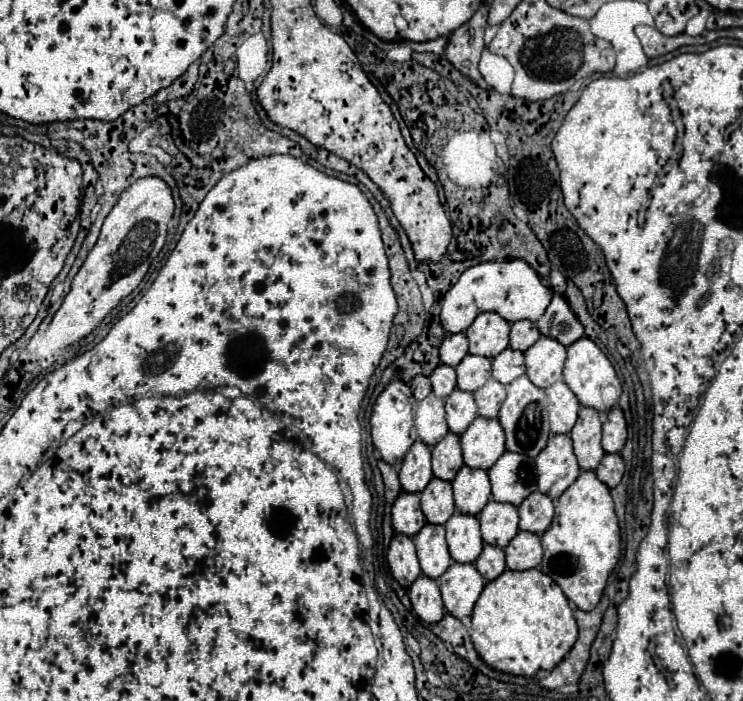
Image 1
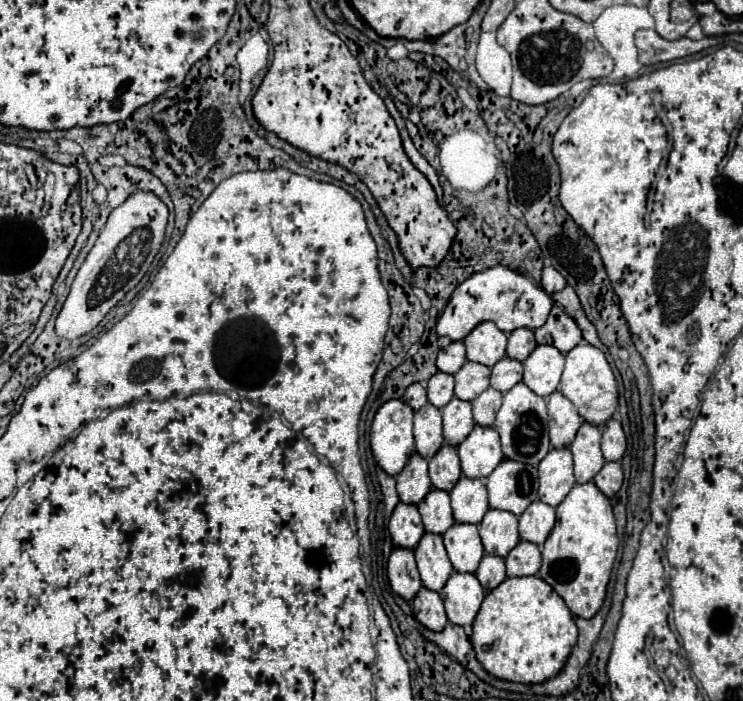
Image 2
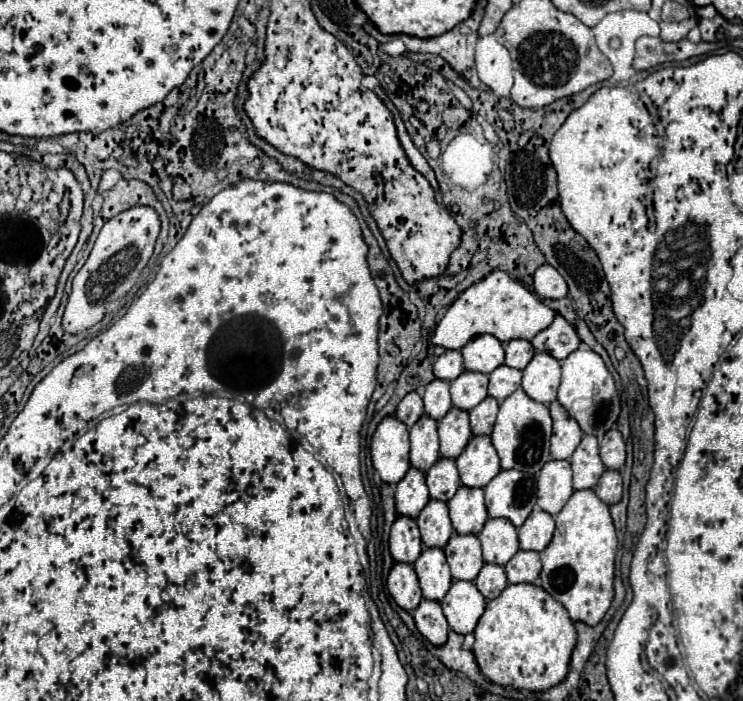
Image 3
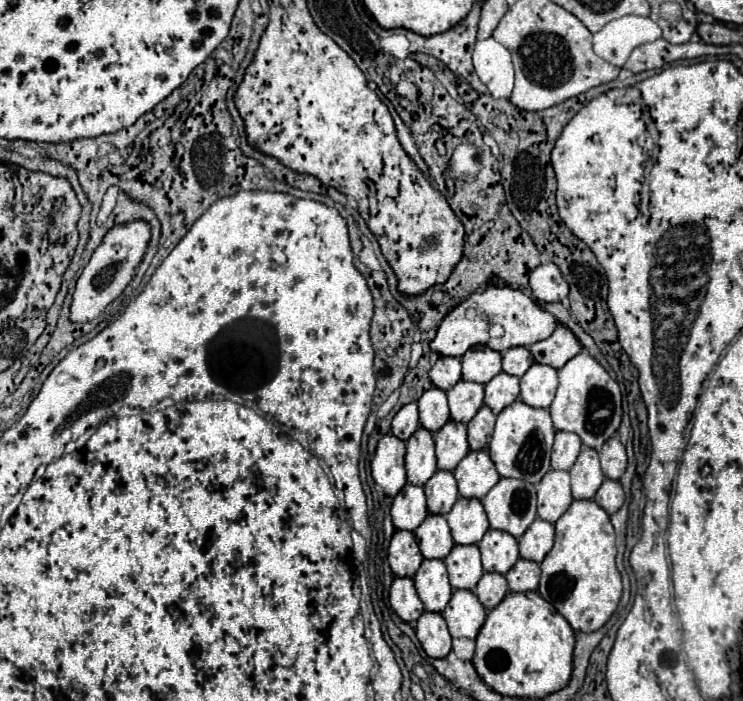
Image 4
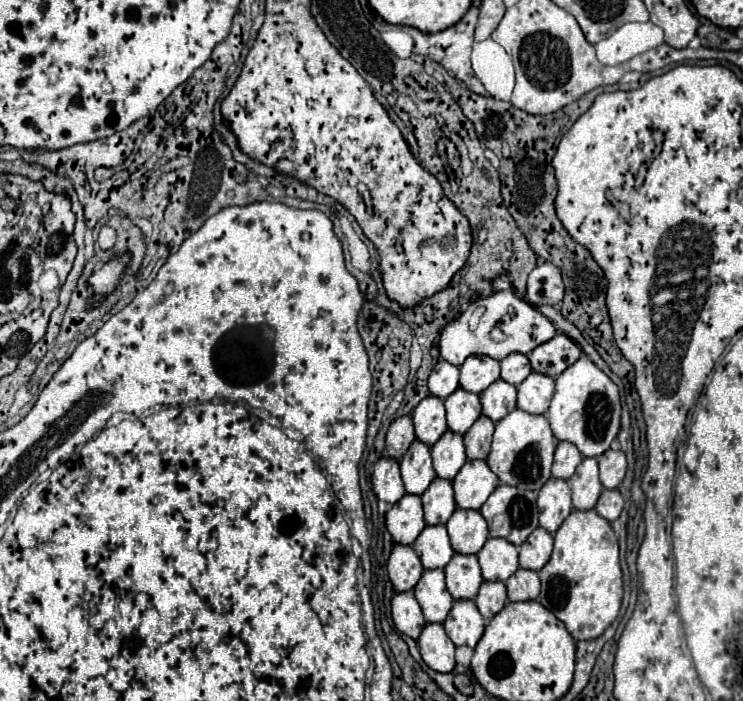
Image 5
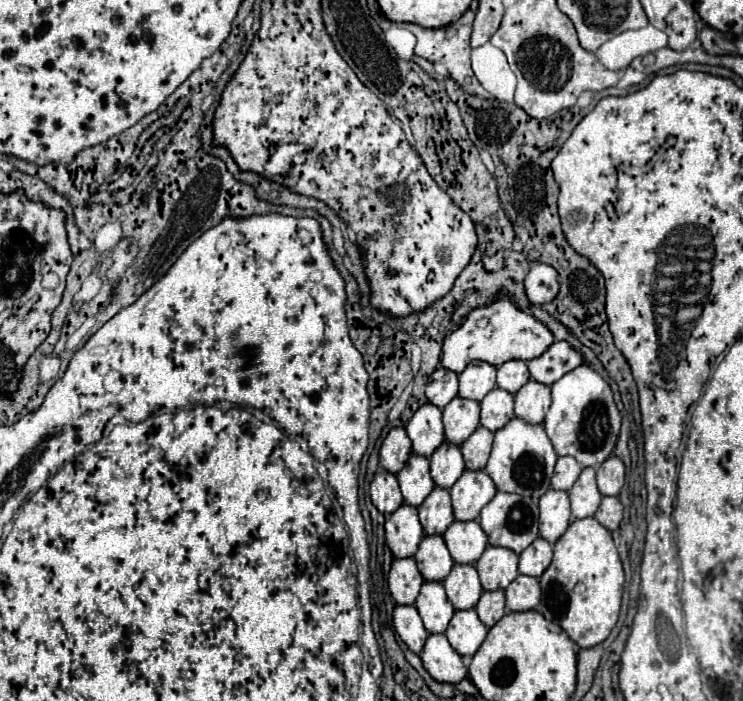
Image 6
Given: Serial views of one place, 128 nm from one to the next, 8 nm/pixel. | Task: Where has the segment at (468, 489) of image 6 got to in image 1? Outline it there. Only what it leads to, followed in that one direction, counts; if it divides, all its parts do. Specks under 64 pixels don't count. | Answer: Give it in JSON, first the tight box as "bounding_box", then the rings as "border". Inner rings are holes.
{"bounding_box":[462,416,504,470],"border":[[[478,416],[462,434],[464,464],[470,468],[488,470],[504,454],[504,428],[498,418]]]}

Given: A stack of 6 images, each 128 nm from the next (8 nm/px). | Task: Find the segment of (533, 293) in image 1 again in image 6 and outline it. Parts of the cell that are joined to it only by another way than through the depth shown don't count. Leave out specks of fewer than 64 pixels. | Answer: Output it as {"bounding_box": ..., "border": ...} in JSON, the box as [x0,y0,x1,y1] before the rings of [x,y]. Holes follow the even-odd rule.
{"bounding_box":[442,290,554,374],"border":[[[504,290],[502,296],[498,300],[494,300],[492,304],[474,308],[466,316],[464,324],[444,338],[442,366],[460,374],[474,360],[482,360],[492,366],[500,366],[500,364],[504,364],[508,360],[516,360],[516,358],[532,360],[532,358],[544,354],[552,342],[554,342],[554,336],[548,330],[548,326],[542,324],[540,320],[536,320],[532,314],[520,310]]]}

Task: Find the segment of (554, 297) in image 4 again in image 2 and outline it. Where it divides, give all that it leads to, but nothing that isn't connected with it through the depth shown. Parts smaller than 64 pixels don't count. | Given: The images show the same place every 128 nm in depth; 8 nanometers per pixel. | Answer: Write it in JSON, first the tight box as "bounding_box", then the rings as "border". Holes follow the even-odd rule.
{"bounding_box":[542,266,566,294],"border":[[[546,266],[544,268],[544,272],[542,272],[542,288],[546,290],[546,292],[550,292],[550,294],[554,294],[554,292],[560,292],[564,286],[566,286],[566,280],[564,280],[564,276],[556,270],[556,268],[552,268],[552,266]]]}

